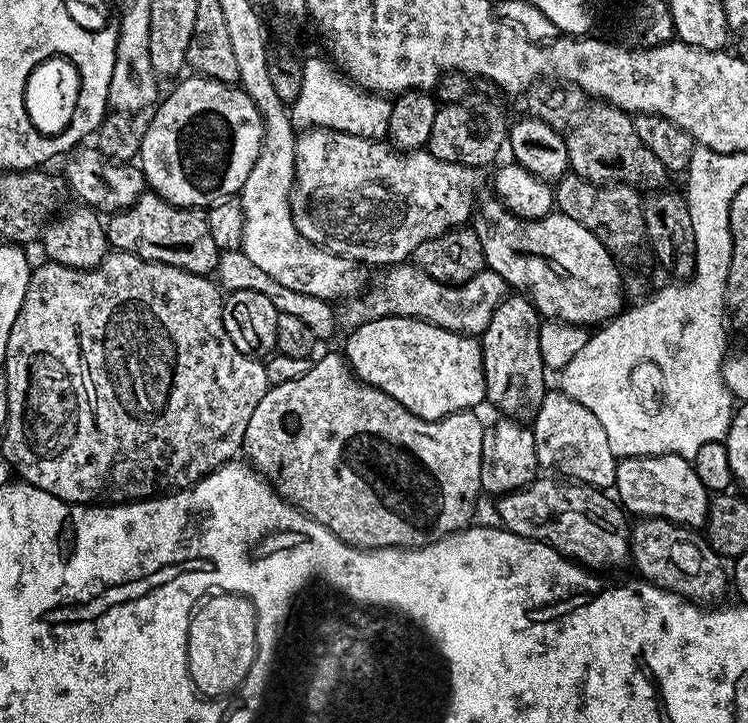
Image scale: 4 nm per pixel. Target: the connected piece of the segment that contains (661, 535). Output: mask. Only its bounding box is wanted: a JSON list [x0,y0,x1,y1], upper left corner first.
[630,518,730,606]

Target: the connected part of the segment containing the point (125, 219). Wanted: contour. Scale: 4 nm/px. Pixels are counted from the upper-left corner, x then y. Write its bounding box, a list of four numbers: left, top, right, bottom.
[106,190,221,276]

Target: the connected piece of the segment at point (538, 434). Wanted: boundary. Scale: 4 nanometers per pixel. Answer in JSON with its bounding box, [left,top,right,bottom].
[531,390,618,490]

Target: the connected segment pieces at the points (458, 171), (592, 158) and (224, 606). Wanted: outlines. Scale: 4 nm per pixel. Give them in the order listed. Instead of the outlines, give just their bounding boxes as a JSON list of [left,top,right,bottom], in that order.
[[290,128,478,266],[567,102,670,190],[186,591,256,698]]

